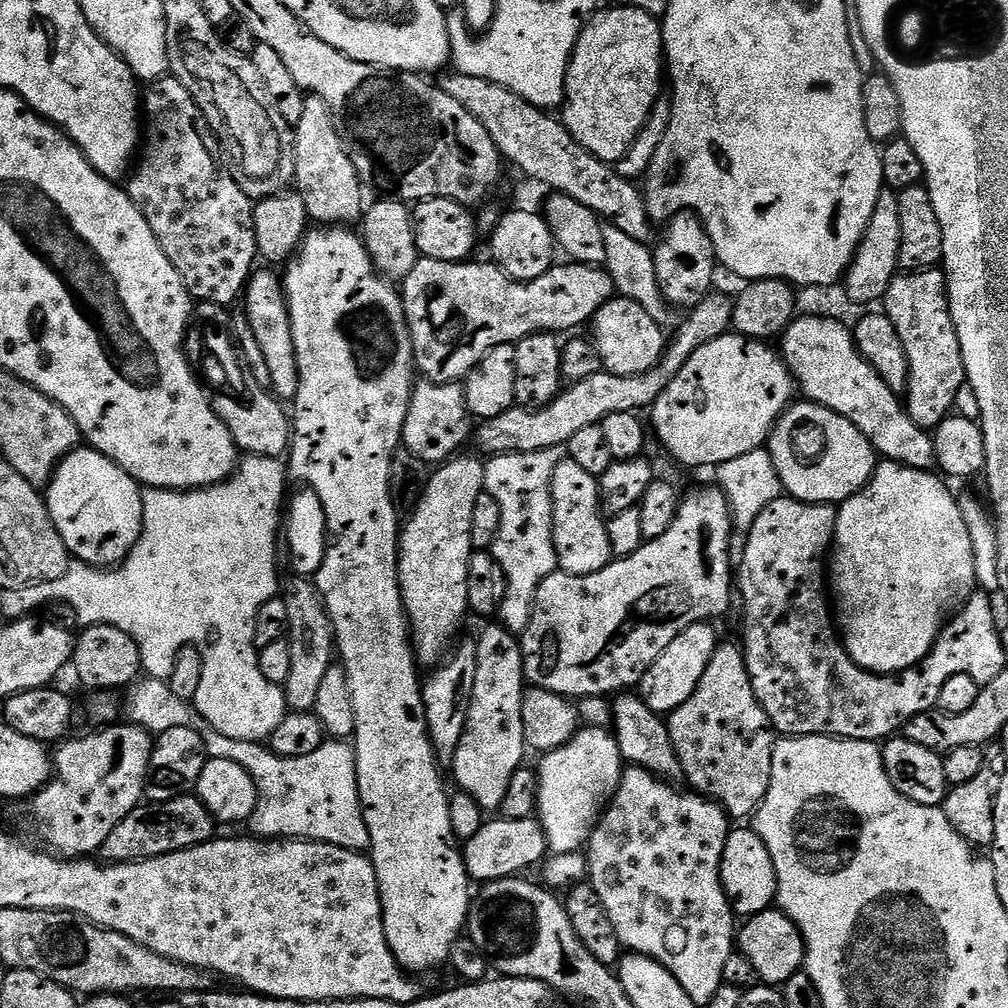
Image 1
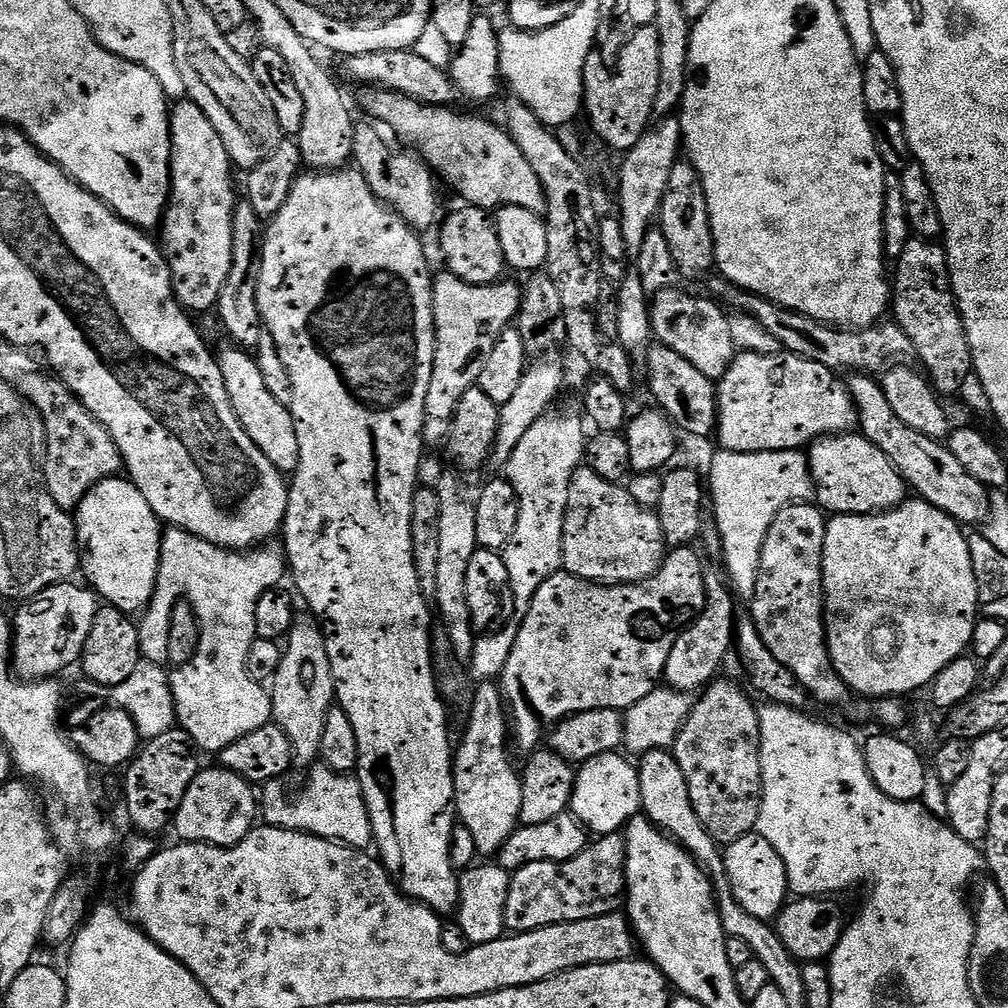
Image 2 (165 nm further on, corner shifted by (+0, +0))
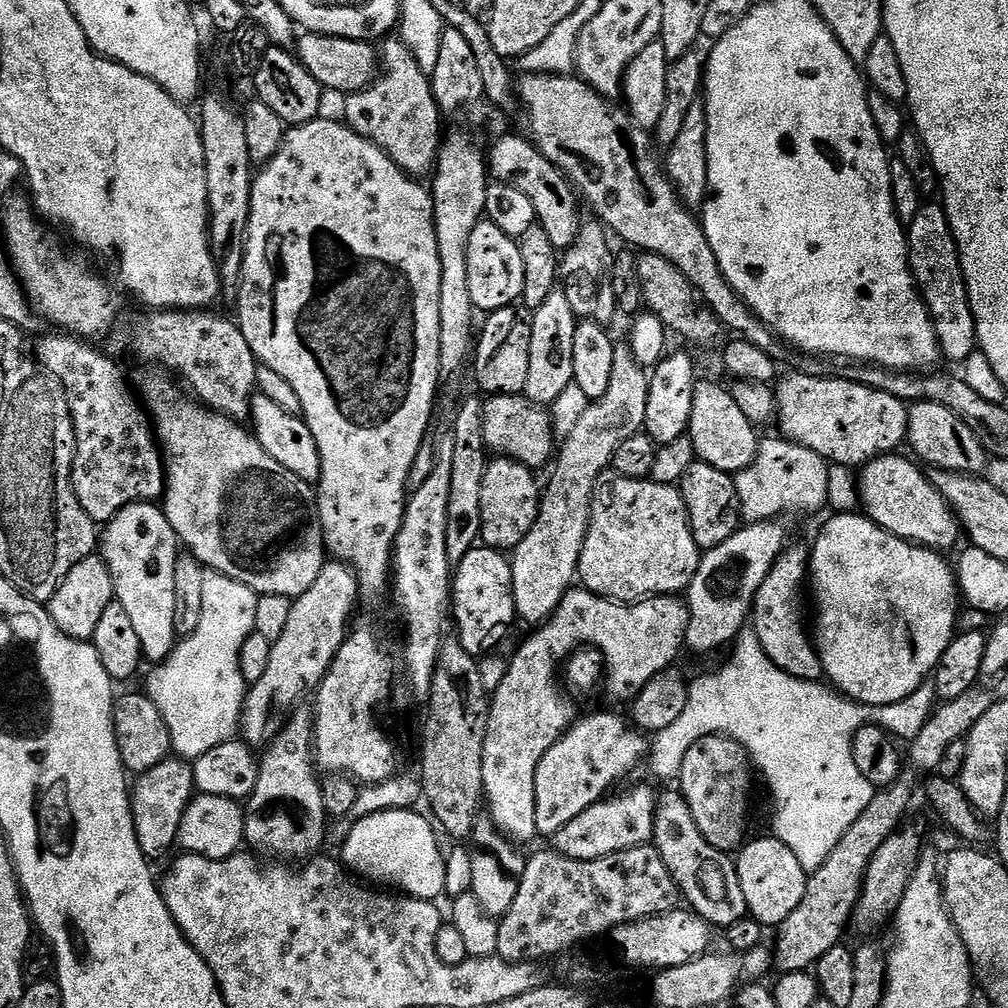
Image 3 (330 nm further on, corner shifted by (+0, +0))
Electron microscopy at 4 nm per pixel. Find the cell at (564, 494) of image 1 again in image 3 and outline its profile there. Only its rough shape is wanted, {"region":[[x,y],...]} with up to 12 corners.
{"region":[[596,483],[578,580],[635,602],[687,593],[702,550],[679,487]]}

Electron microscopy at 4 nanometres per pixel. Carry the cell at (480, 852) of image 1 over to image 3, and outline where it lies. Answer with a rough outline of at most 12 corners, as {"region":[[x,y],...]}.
{"region":[[640,784],[582,810],[550,838],[593,860],[652,844],[657,789]]}

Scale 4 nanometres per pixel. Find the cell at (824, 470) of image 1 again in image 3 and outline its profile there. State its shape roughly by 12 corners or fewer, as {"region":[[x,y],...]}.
{"region":[[915,459],[859,469],[863,515],[922,548],[962,540]]}

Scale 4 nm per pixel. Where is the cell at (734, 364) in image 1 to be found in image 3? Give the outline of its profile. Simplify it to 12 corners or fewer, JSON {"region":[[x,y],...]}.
{"region":[[793,372],[783,439],[853,470],[907,441],[909,405]]}

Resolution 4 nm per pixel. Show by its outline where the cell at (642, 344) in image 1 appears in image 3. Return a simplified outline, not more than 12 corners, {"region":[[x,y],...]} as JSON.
{"region":[[699,381],[688,435],[699,460],[735,474],[757,454],[731,391]]}

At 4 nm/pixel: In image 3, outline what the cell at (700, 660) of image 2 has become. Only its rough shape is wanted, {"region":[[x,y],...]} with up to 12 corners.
{"region":[[745,523],[701,555],[689,653],[731,645],[789,539]]}

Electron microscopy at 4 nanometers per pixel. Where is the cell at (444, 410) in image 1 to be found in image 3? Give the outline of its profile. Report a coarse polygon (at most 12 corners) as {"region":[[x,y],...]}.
{"region":[[488,396],[489,453],[533,470],[554,456],[552,418],[527,396]]}

